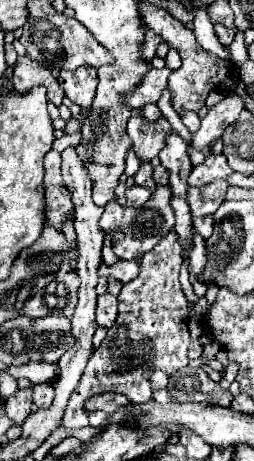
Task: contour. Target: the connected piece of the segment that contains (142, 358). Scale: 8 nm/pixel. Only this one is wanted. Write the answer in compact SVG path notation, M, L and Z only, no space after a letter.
M168 232L168 236L164 236L150 252L146 252L146 256L142 256L140 274L132 282L122 286L120 294L118 294L118 318L116 318L114 326L108 330L100 348L96 348L92 352L88 366L84 370L84 376L82 376L80 384L76 386L76 390L80 390L82 394L78 394L78 404L66 408L62 424L60 424L62 428L88 426L88 416L82 408L86 396L104 394L104 392L118 392L118 394L124 394L130 402L144 402L144 400L152 398L148 372L170 374L170 372L178 372L178 370L188 366L188 346L190 346L188 300L186 300L186 296L180 288L180 282L178 282L180 266L182 266L182 248L180 248L180 242L178 242L174 232Z

